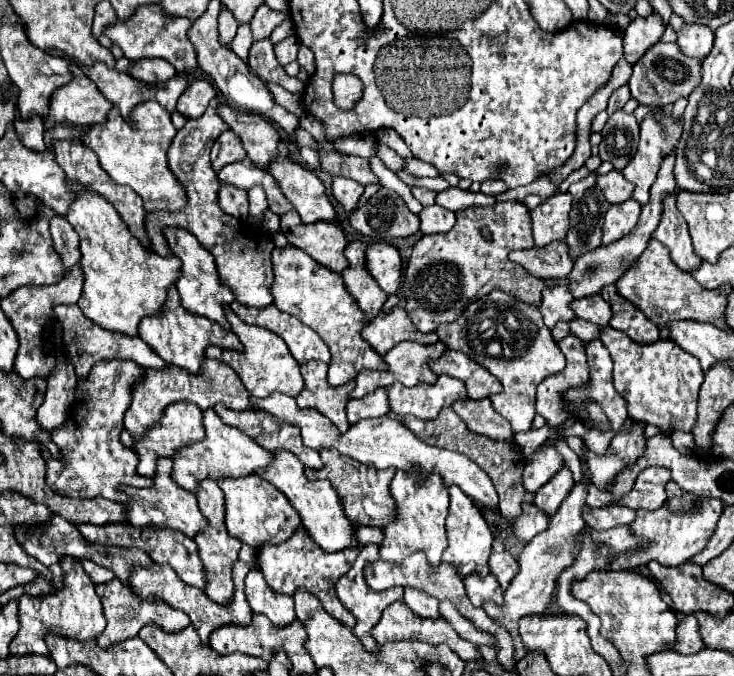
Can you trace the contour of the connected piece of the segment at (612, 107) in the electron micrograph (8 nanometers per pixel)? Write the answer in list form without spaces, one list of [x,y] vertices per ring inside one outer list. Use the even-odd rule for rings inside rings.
[[[621,86],[621,88],[617,88],[617,90],[611,94],[611,98],[609,98],[607,112],[609,112],[609,114],[613,114],[613,112],[621,110],[629,98],[631,98],[631,94],[629,94],[629,88],[627,88],[627,86]]]

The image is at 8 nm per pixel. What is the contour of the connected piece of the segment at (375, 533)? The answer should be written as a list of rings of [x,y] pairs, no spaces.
[[[357,526],[357,538],[361,540],[361,546],[369,544],[369,542],[381,542],[385,538],[385,532],[381,528],[375,526]]]

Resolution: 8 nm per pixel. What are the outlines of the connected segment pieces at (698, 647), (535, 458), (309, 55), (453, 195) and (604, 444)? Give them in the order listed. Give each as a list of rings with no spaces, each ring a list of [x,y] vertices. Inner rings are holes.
[[[687,616],[677,624],[677,642],[673,650],[681,654],[697,654],[705,648],[701,636],[699,636],[699,624],[695,616]]]
[[[551,440],[543,444],[543,450],[533,454],[525,466],[525,472],[523,472],[523,486],[525,490],[531,490],[531,492],[537,492],[555,472],[557,468],[561,468],[565,462],[563,462],[563,456],[557,454],[551,446]]]
[[[299,46],[299,54],[297,54],[297,62],[307,70],[309,76],[315,74],[315,58],[313,58],[313,52],[307,48],[307,46]]]
[[[459,186],[447,188],[437,194],[437,204],[443,208],[449,208],[453,212],[467,208],[467,206],[491,206],[495,204],[493,196],[485,196],[481,192],[471,192],[471,190],[461,190]]]
[[[596,428],[586,430],[582,439],[589,450],[596,454],[605,454],[609,447],[611,439],[616,435],[616,432],[606,431],[600,432]]]

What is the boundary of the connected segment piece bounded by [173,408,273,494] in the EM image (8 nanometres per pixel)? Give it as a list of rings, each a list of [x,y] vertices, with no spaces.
[[[211,408],[207,412],[203,412],[203,424],[205,424],[205,440],[201,444],[191,444],[187,448],[181,450],[181,454],[177,454],[173,458],[173,480],[197,494],[199,482],[205,478],[211,480],[221,480],[221,478],[245,478],[249,474],[253,474],[257,468],[263,468],[267,464],[273,462],[273,454],[267,452],[265,448],[261,448],[259,444],[255,444],[249,436],[241,434],[237,428],[225,424]]]

